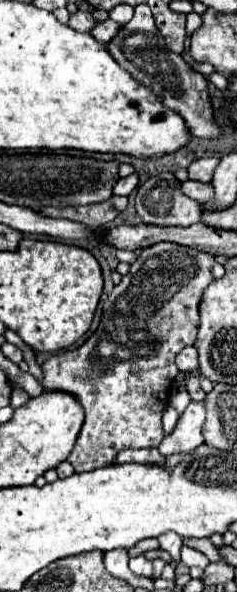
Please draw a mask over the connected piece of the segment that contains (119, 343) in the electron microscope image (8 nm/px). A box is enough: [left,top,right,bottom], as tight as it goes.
[42,242,214,472]

